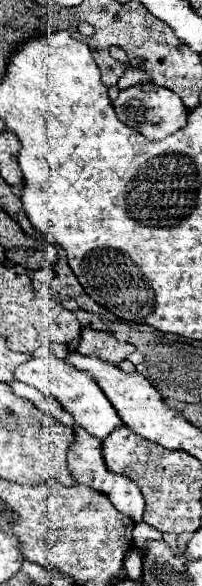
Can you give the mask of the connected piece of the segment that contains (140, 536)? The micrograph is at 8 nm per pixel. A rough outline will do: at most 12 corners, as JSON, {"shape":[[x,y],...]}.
{"shape":[[137,523],[133,543],[143,549],[147,539],[159,539],[161,531]]}

